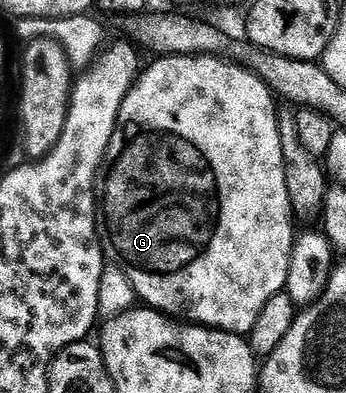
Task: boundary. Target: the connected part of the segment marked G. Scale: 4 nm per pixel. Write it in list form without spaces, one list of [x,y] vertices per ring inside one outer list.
[[[164,55],[156,60],[149,69],[147,66],[141,72],[130,92],[123,94],[119,102],[120,114],[116,120],[116,130],[108,150],[104,152],[96,198],[96,234],[100,236],[100,249],[104,252],[105,262],[116,265],[122,275],[126,275],[137,298],[147,308],[157,309],[165,317],[179,319],[184,323],[247,335],[252,332],[254,323],[258,323],[262,307],[266,307],[274,295],[285,292],[294,244],[294,214],[286,187],[282,139],[278,135],[278,101],[257,73],[220,55]]]

